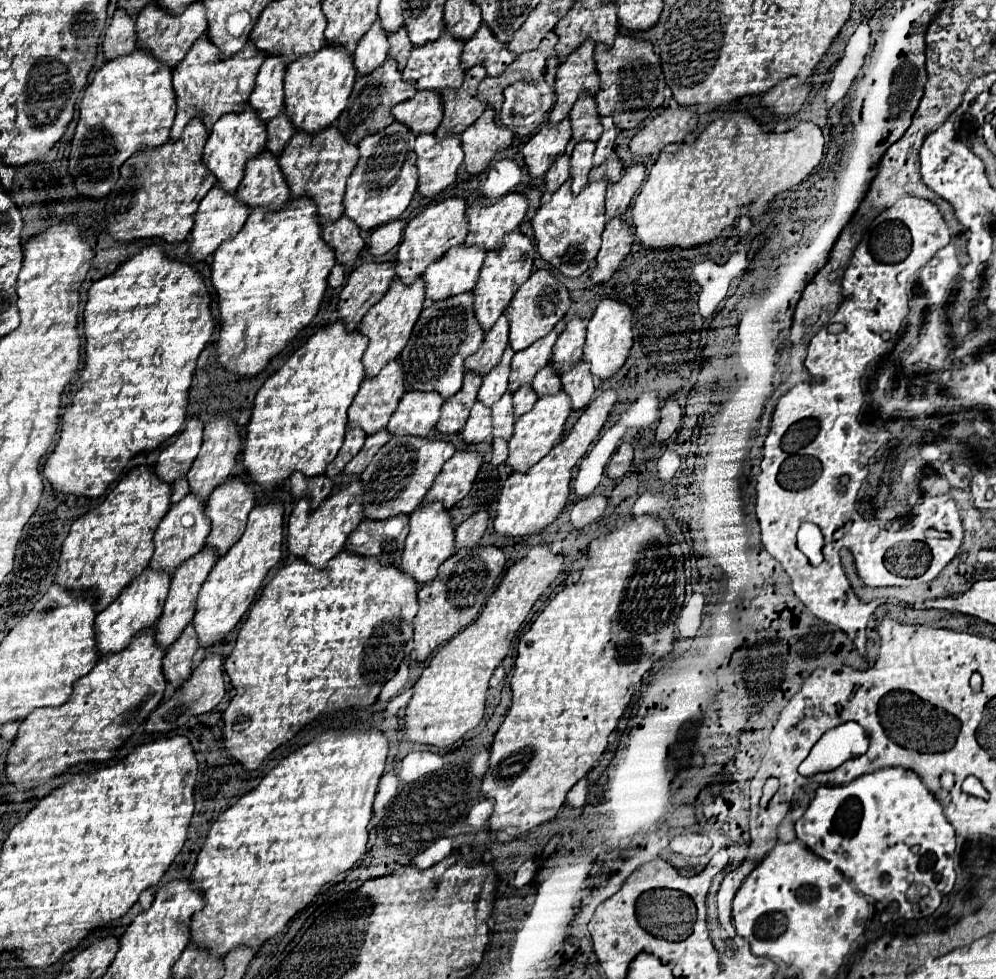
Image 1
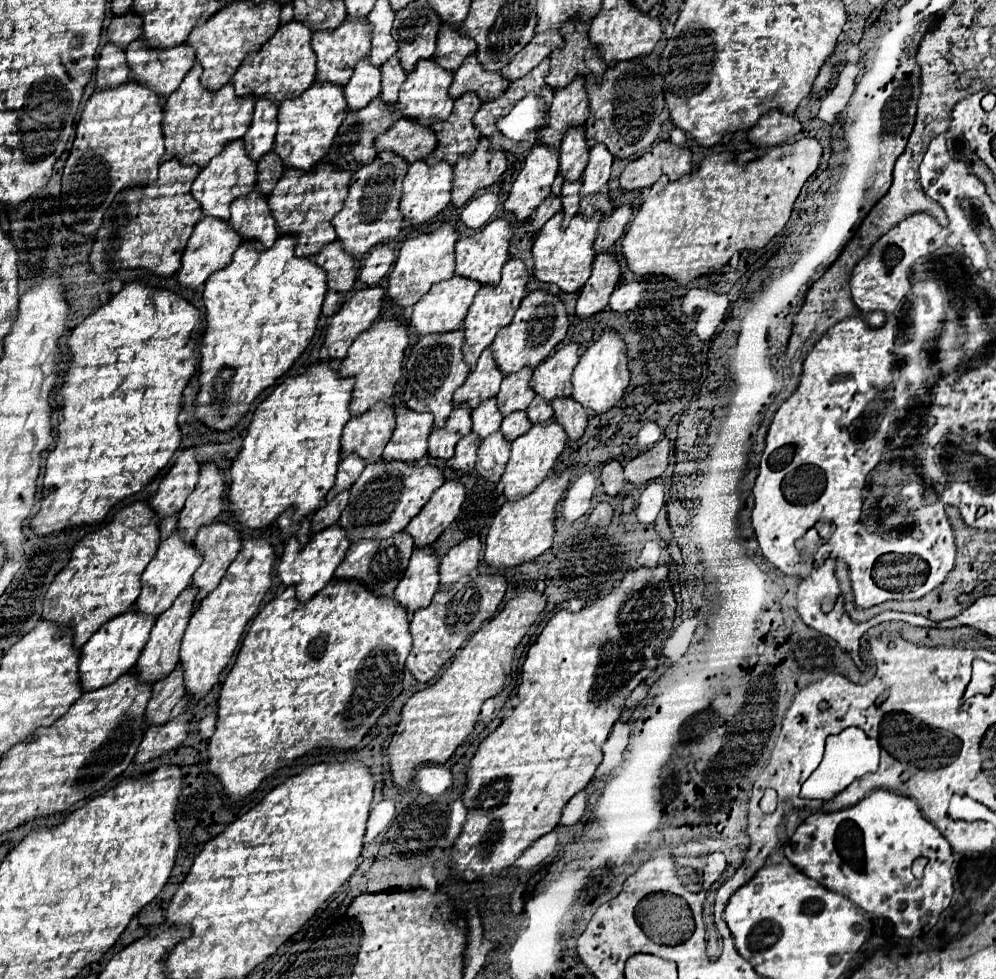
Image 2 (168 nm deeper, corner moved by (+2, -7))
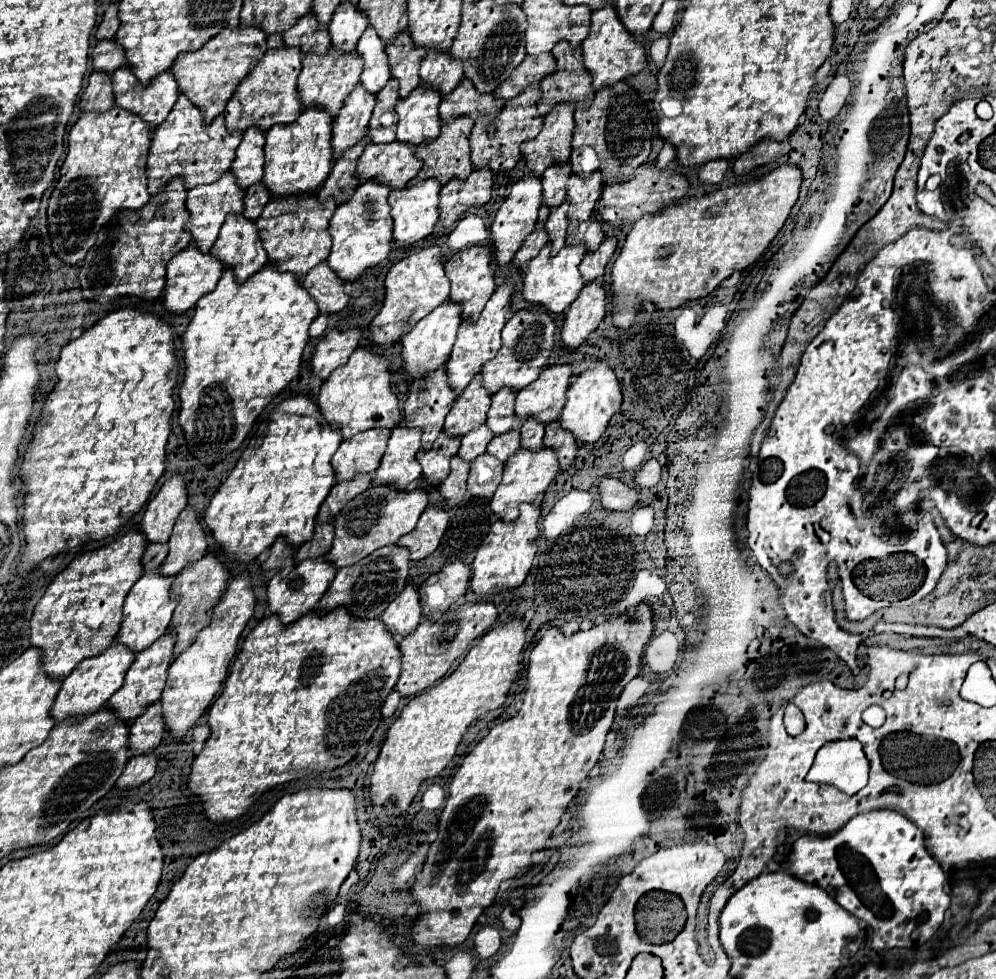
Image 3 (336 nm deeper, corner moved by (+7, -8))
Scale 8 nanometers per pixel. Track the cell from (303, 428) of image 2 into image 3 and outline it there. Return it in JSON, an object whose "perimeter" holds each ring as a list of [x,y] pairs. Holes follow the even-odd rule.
{"perimeter":[[[296,395],[280,403],[274,415],[260,423],[258,435],[250,439],[248,449],[236,463],[228,479],[220,485],[212,497],[204,521],[212,531],[216,543],[222,547],[224,555],[238,563],[254,561],[264,549],[272,547],[278,537],[282,537],[292,547],[300,547],[304,541],[312,539],[316,527],[316,513],[334,485],[334,469],[330,465],[332,455],[342,443],[342,435],[328,425],[322,417],[318,405],[314,405],[306,395]]]}

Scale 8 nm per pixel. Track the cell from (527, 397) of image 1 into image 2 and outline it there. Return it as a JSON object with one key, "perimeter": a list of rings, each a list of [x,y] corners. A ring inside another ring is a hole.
{"perimeter":[[[511,412],[509,416],[503,418],[503,424],[501,424],[501,432],[505,434],[505,438],[509,442],[513,442],[517,436],[525,434],[529,428],[531,428],[531,424],[527,420],[527,412]]]}

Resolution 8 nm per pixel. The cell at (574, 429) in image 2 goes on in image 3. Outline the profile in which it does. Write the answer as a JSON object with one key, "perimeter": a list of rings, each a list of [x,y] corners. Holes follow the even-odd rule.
{"perimeter":[[[558,421],[548,423],[546,435],[544,435],[544,447],[550,447],[550,449],[556,451],[562,471],[568,469],[574,463],[574,457],[576,457],[576,451],[578,451],[578,445],[576,445],[572,433],[560,429]]]}

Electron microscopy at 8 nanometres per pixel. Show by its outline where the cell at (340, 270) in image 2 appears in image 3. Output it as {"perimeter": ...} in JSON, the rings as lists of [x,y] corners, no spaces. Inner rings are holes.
{"perimeter":[[[320,263],[308,271],[302,281],[302,287],[318,305],[320,315],[338,313],[348,305],[348,295],[344,293],[344,283],[332,273],[328,263]]]}

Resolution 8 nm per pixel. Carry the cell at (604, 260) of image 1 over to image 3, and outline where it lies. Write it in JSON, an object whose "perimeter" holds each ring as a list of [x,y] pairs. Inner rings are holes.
{"perimeter":[[[596,279],[580,291],[578,299],[568,307],[566,319],[560,331],[562,345],[568,353],[574,353],[588,341],[588,335],[598,327],[606,313],[606,293],[602,281]]]}

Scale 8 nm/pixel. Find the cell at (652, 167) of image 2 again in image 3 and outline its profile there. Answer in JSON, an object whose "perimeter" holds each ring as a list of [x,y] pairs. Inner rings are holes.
{"perimeter":[[[644,163],[640,169],[636,169],[636,175],[628,183],[608,185],[596,205],[600,217],[604,223],[608,223],[612,229],[624,229],[632,227],[642,215],[646,213],[660,213],[668,203],[678,203],[688,193],[688,181],[684,175],[662,171],[654,163]]]}

